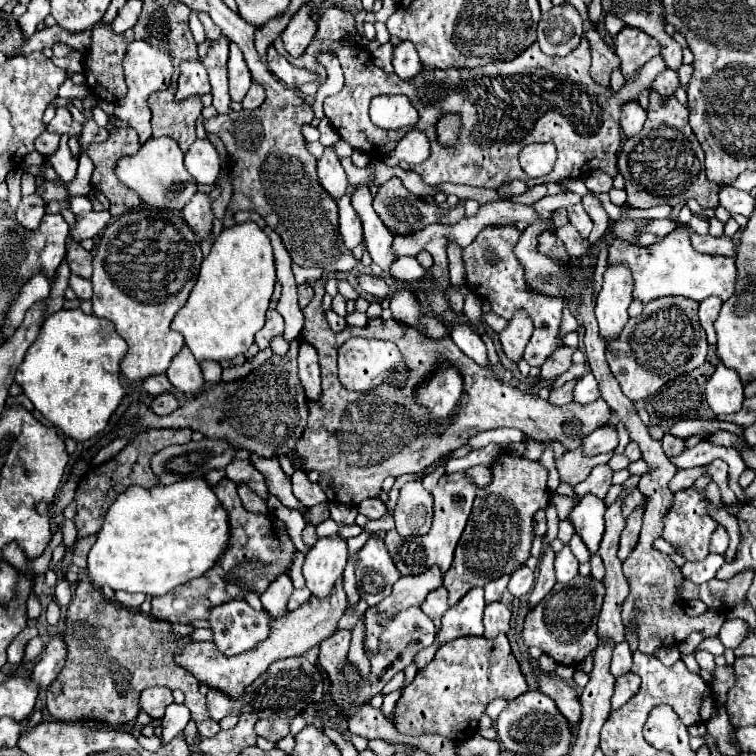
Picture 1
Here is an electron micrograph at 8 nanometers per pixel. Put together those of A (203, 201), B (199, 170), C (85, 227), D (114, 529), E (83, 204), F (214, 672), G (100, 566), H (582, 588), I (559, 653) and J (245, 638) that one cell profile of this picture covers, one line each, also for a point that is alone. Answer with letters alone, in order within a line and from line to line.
A
B
C
D G
E
F
H I
J

